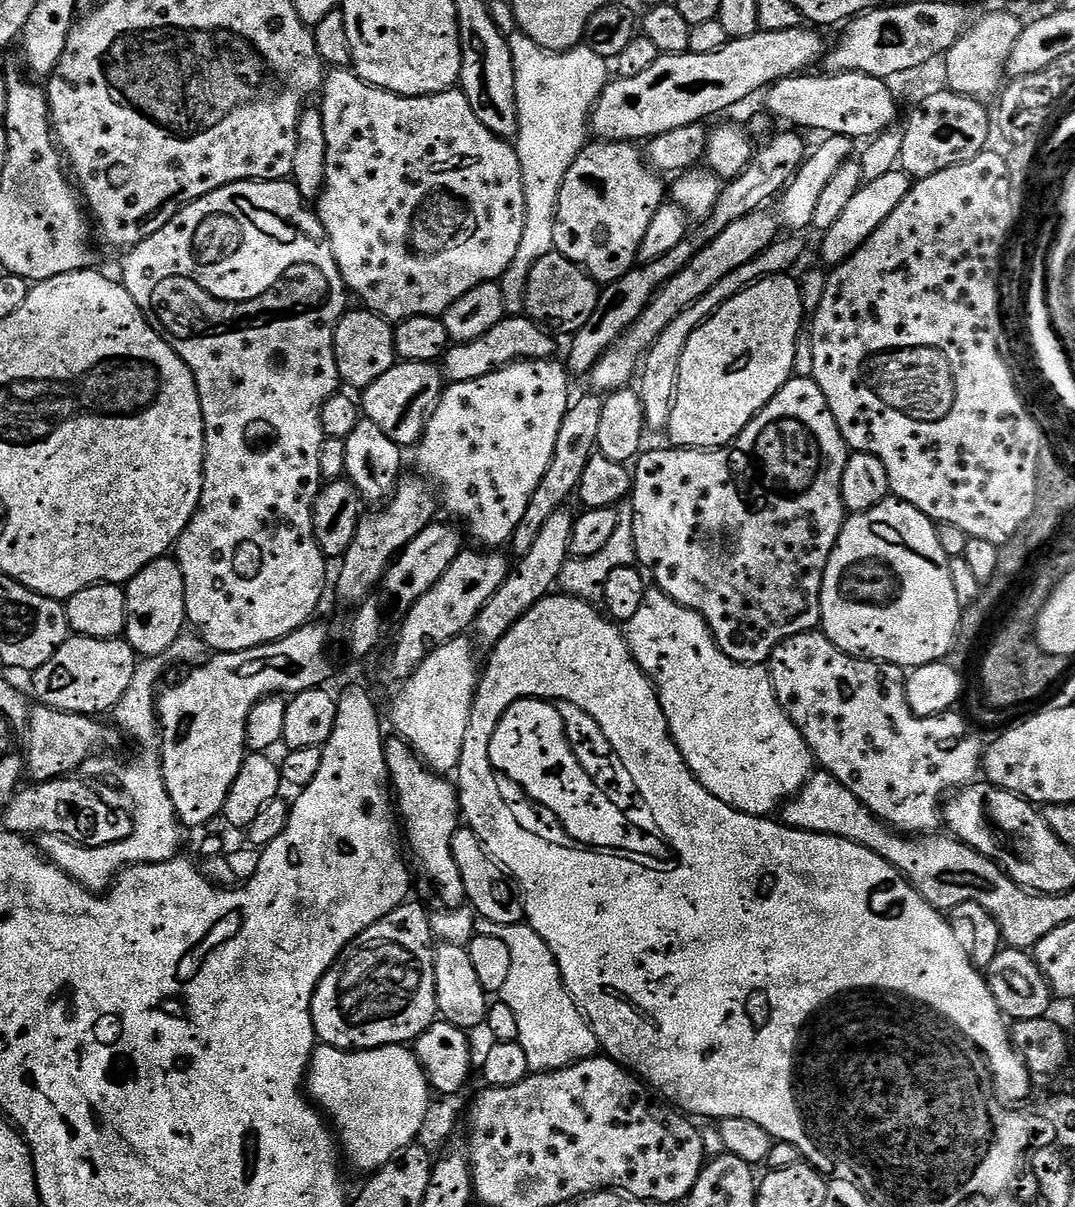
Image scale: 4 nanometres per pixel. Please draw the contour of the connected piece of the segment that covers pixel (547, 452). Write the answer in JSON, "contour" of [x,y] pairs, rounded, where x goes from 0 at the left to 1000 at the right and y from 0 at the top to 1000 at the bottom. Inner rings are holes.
{"contour":[[[517,297],[482,298],[469,304],[464,304],[461,307],[454,309],[451,312],[445,313],[443,316],[418,317],[409,326],[407,336],[398,348],[398,351],[394,354],[394,360],[391,362],[390,368],[386,369],[387,384],[391,387],[389,389],[390,394],[407,405],[407,411],[411,415],[412,420],[414,418],[417,420],[418,426],[420,427],[418,428],[423,429],[429,435],[433,436],[434,443],[438,447],[440,444],[445,450],[450,451],[447,452],[449,452],[451,455],[461,456],[475,448],[478,439],[482,439],[482,432],[486,432],[486,428],[489,427],[489,419],[493,419],[493,413],[500,406],[500,403],[515,379],[515,373],[519,370],[519,356],[523,356],[523,350],[527,346],[530,337],[530,331],[528,331],[528,314],[530,314],[530,309],[527,304],[522,299],[520,302],[518,298]]]}

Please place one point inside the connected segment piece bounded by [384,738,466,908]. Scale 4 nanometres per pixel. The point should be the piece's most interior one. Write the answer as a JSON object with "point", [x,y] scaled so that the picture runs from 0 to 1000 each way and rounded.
{"point":[398,667]}

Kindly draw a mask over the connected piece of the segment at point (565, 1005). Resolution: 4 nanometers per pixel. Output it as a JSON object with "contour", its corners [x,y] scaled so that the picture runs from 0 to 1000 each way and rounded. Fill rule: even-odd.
{"contour":[[[444,761],[443,775],[448,774],[463,777],[474,787],[474,808],[471,809],[471,817],[467,817],[463,825],[471,833],[474,833],[482,847],[482,863],[486,870],[489,870],[492,886],[496,889],[514,888],[555,874],[559,867],[553,853],[527,820],[515,790],[512,790],[512,784],[500,777],[499,771],[490,764],[464,766]]]}

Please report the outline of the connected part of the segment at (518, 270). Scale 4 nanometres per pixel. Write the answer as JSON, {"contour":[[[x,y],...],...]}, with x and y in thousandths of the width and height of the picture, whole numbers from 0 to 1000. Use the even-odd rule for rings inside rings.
{"contour":[[[483,25],[476,27],[473,31],[473,37],[474,38],[474,45],[478,48],[478,71],[480,72],[480,84],[482,85],[482,108],[478,114],[478,122],[482,128],[482,134],[486,138],[486,151],[489,157],[489,187],[486,191],[485,203],[482,204],[482,209],[478,212],[478,215],[469,225],[465,231],[465,239],[468,244],[469,257],[472,261],[483,262],[488,258],[487,247],[489,234],[492,232],[493,224],[496,223],[497,218],[500,217],[501,214],[507,213],[508,210],[516,208],[515,200],[515,187],[517,186],[517,171],[519,171],[519,164],[523,154],[527,151],[527,144],[530,144],[530,138],[534,138],[534,131],[538,131],[538,128],[542,124],[543,120],[549,116],[549,100],[551,99],[552,92],[554,89],[554,85],[557,83],[562,73],[567,68],[567,62],[566,63],[566,56],[567,60],[567,53],[565,49],[556,45],[553,45],[553,41],[549,41],[545,38],[537,38],[530,40],[527,43],[513,43],[504,38],[500,38],[500,35],[497,35],[487,27]]]}

